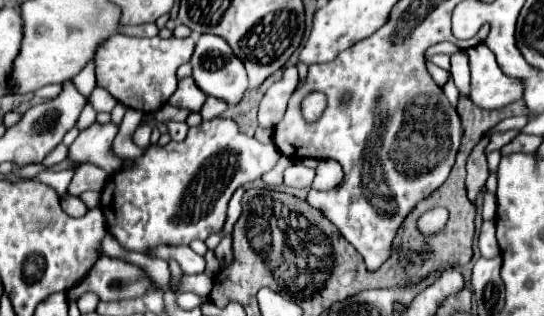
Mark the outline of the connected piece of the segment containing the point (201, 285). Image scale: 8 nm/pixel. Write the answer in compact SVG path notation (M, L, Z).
M183 275L181 279L181 291L191 291L203 297L211 293L211 287L213 287L213 279L209 275Z

